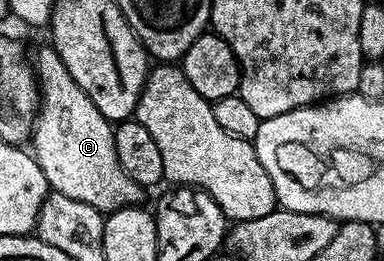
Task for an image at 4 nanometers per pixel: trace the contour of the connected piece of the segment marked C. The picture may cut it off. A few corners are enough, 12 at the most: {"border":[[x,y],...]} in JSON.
{"border":[[45,44],[30,150],[49,187],[101,212],[141,201],[114,126]]}

